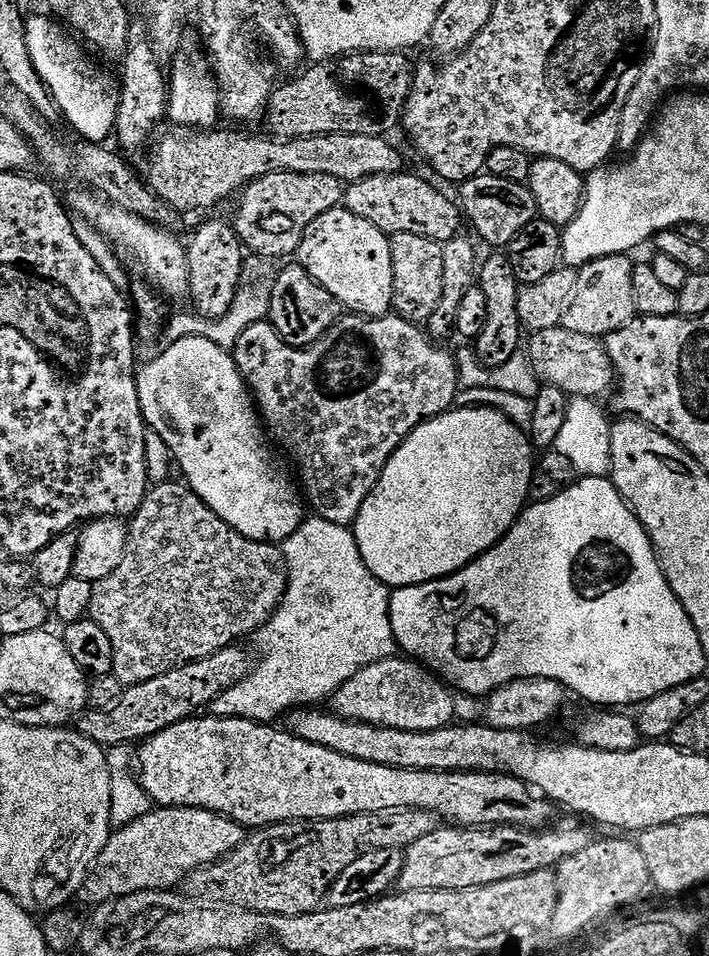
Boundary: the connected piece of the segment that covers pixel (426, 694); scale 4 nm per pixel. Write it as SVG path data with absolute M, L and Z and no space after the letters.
M393 658L374 662L374 666L366 666L366 670L358 670L354 678L350 678L330 697L330 705L331 711L345 720L425 732L453 723L456 704L451 695L449 685L425 665L412 658Z

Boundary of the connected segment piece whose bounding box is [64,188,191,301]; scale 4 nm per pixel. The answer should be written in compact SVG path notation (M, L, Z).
M76 188L80 190L74 190L72 191L68 196L65 195L64 202L67 206L68 210L71 213L77 214L78 212L92 227L98 228L99 232L112 244L115 251L113 253L121 258L123 261L131 262L142 272L143 276L141 276L147 283L151 284L162 296L164 296L165 299L168 299L169 301L172 300L184 300L187 301L189 299L189 296L191 295L191 292L189 290L189 260L188 260L188 251L187 247L183 244L183 241L181 242L168 230L167 227L164 227L163 225L160 225L159 223L155 222L148 222L142 217L139 217L137 214L128 212L128 210L125 210L125 208L122 208L118 206L118 204L112 202L107 198L106 195L101 194L101 192L96 192L91 188Z

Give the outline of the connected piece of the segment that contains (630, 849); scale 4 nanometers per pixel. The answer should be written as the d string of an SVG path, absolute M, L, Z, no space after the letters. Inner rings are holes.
M632 838L620 839L624 840L593 839L584 850L561 861L555 869L559 896L551 931L556 931L560 936L576 936L595 920L610 915L615 908L636 904L653 895L650 869L646 867L646 858L639 843Z

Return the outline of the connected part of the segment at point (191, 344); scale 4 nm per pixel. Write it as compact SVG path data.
M184 337L181 340L171 341L168 346L169 348L161 356L154 357L145 368L143 365L136 373L138 402L144 415L145 425L151 431L153 428L160 435L161 442L172 451L173 458L180 463L180 472L185 476L181 477L186 481L188 487L191 488L194 494L198 494L198 498L202 498L202 502L206 507L214 510L214 514L218 514L218 518L222 518L222 522L226 522L238 534L242 534L251 540L262 542L263 544L279 545L281 542L288 540L290 534L298 531L300 525L304 523L306 519L306 513L304 513L304 508L306 512L306 504L302 499L301 489L297 487L294 480L294 485L292 485L292 480L288 477L287 470L276 461L277 449L270 443L269 433L262 423L262 417L252 399L252 393L249 392L248 386L244 382L244 377L240 375L239 370L236 368L235 359L227 351L215 345L214 342L207 341L206 338L202 337Z

